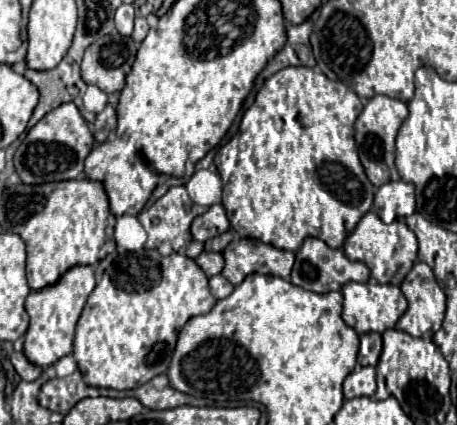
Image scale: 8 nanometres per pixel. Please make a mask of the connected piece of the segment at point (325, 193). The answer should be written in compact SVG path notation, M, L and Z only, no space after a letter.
M286 67L286 69L280 69L278 73L274 73L270 79L266 79L258 91L254 103L246 109L246 113L240 121L238 135L228 145L220 147L214 159L223 182L222 205L226 209L228 221L234 227L234 231L240 237L252 237L252 239L258 239L262 243L270 243L278 249L290 249L290 251L298 251L306 237L318 237L334 249L342 247L344 239L352 233L352 229L362 219L362 215L368 213L368 209L372 207L372 201L374 201L374 185L368 181L368 177L364 173L364 167L358 159L356 143L354 143L354 121L356 121L360 111L362 111L362 103L354 91L350 91L340 81L330 81L324 73L314 71L310 67Z

